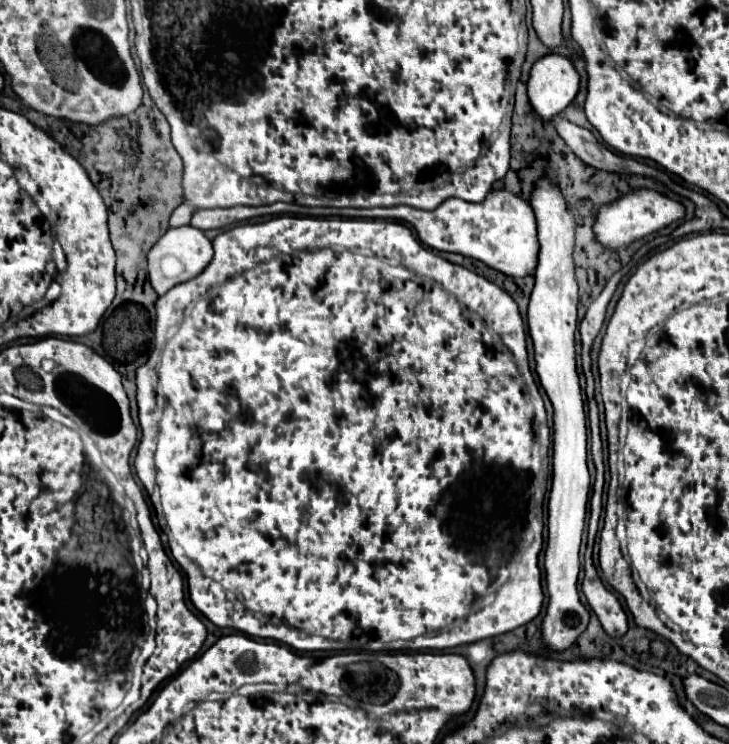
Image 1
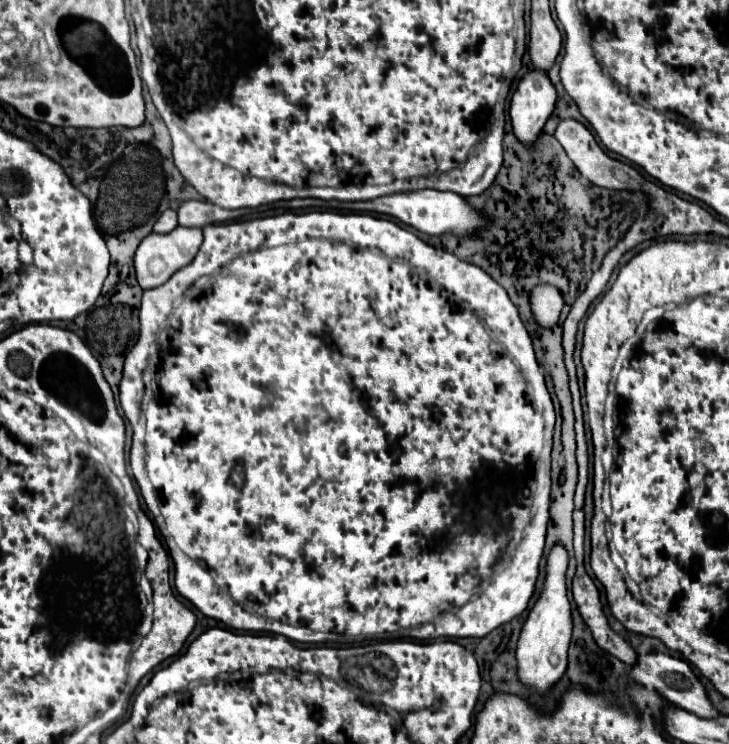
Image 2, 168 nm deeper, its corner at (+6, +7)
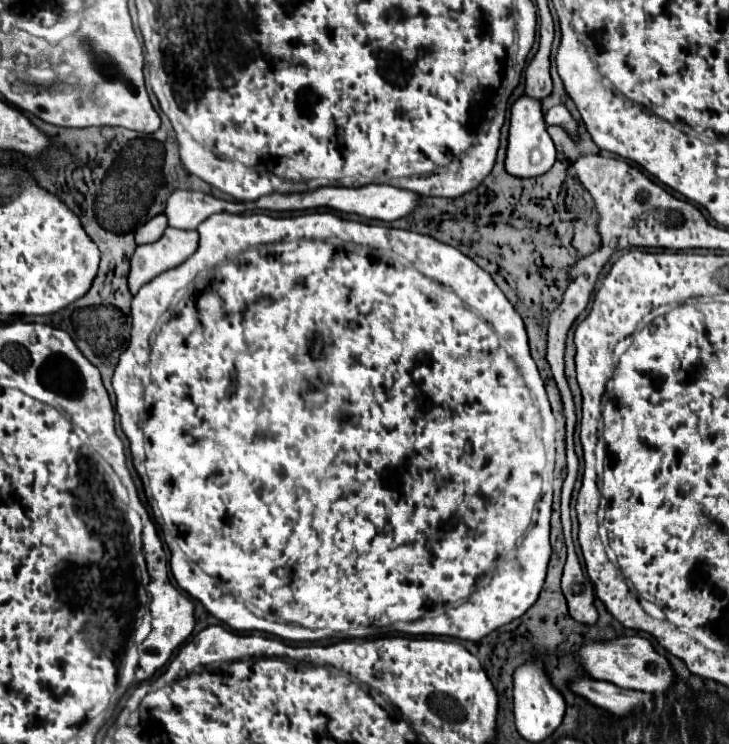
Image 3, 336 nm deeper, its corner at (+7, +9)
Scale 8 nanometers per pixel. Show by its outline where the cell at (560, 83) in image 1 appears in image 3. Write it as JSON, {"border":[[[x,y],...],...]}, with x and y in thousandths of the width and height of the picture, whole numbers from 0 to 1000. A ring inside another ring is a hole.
{"border":[[[716,126],[700,145],[700,183],[694,207],[694,231],[711,239],[733,239],[754,228],[763,218],[763,199],[749,177],[749,164],[743,153],[743,137]]]}

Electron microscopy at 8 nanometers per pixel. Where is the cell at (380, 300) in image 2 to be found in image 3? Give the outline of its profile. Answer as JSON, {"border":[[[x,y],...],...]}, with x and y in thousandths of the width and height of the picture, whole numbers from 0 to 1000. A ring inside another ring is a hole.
{"border":[[[305,285],[277,298],[272,315],[274,331],[255,352],[228,363],[184,398],[178,462],[165,476],[154,508],[165,570],[178,591],[181,624],[195,647],[210,695],[225,715],[225,728],[236,745],[233,763],[244,788],[324,849],[351,847],[403,863],[446,859],[444,844],[454,847],[454,858],[464,860],[519,858],[546,849],[653,863],[700,833],[713,831],[738,806],[757,746],[752,720],[759,687],[763,573],[746,513],[727,478],[716,427],[672,368],[631,336],[590,317],[483,298],[455,285],[418,285],[390,293]],[[368,325],[370,331],[359,331]],[[225,419],[230,430],[225,430],[219,446],[211,449],[211,460],[206,460]],[[198,597],[200,634],[195,626]],[[634,712],[636,718],[642,712],[642,720],[647,712],[650,745],[634,734]],[[680,755],[691,755],[689,763],[680,763]],[[667,774],[672,777],[661,780]],[[379,828],[390,836],[381,836]]]}

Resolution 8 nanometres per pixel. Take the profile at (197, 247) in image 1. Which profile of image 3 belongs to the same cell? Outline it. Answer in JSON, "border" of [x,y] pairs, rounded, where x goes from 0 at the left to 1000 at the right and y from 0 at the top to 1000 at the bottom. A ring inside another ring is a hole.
{"border":[[[230,306],[219,323],[189,331],[178,349],[178,392],[187,395],[192,384],[211,376],[217,368],[247,358],[255,347],[261,347],[269,339],[269,333],[272,312],[244,306]]]}

